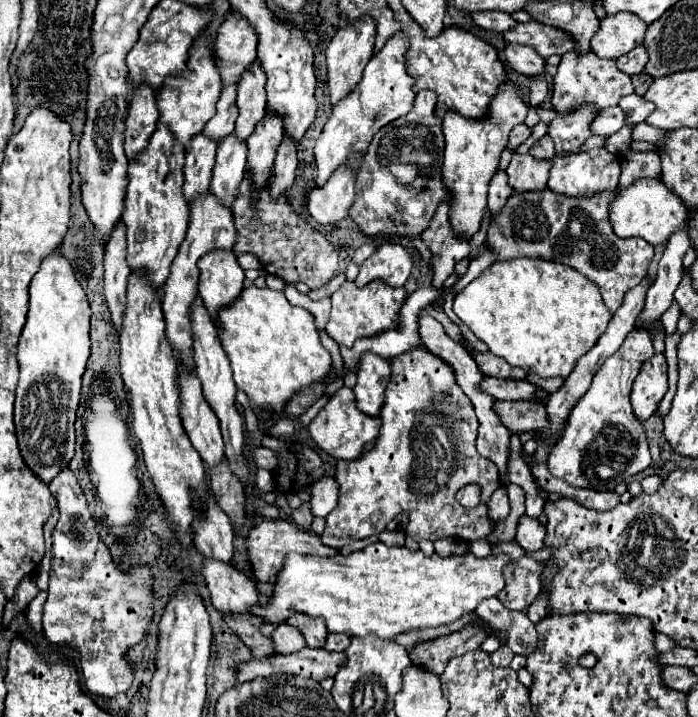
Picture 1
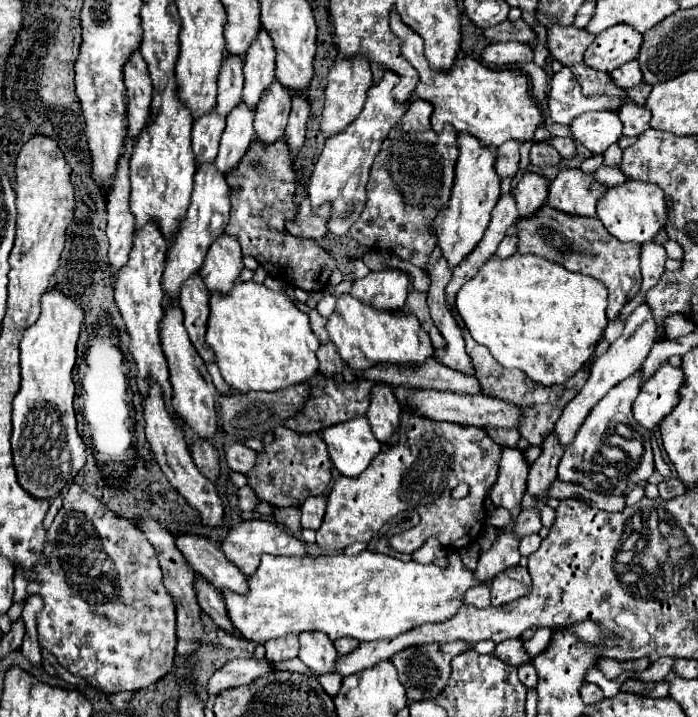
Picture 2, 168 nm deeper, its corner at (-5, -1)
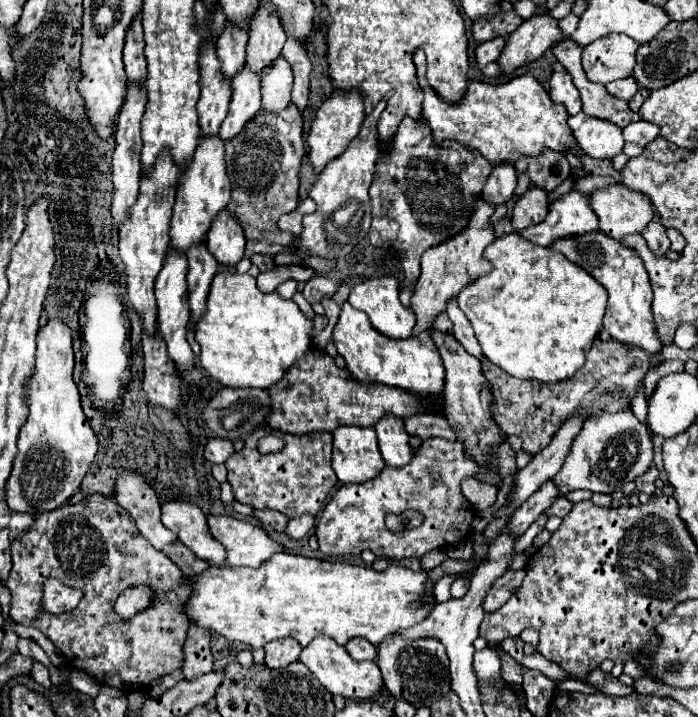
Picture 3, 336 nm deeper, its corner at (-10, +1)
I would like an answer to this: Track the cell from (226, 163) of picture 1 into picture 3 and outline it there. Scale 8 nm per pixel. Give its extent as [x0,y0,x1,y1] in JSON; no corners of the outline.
[220,66,260,140]

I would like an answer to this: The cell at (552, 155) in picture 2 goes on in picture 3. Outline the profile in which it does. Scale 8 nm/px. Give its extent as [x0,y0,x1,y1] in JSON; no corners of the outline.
[514,150,572,192]

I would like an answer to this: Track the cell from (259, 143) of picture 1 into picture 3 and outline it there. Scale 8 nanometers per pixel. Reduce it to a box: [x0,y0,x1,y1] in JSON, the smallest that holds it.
[262,58,292,112]

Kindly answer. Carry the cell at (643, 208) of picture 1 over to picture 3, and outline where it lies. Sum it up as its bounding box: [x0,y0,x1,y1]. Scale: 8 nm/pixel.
[590,184,654,240]

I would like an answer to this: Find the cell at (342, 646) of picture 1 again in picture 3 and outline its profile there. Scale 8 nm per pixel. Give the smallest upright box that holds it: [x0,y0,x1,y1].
[346,638,376,660]

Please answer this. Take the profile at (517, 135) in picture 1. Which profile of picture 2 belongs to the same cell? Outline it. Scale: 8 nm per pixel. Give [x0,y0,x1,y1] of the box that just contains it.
[495,140,519,178]

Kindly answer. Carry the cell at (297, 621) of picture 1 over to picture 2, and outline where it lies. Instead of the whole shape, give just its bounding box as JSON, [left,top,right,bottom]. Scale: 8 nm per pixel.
[299,632,337,674]

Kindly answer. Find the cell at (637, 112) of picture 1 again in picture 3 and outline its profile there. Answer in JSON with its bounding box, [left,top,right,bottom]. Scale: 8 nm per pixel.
[624,120,660,146]

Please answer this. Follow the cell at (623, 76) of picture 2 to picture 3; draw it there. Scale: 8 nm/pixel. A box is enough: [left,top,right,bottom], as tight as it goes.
[606,76,638,102]

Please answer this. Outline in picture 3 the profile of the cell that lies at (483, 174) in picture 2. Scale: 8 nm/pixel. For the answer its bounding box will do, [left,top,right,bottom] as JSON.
[410,198,494,336]

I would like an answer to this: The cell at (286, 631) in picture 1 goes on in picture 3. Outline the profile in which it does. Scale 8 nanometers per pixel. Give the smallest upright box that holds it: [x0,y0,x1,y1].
[264,638,302,668]

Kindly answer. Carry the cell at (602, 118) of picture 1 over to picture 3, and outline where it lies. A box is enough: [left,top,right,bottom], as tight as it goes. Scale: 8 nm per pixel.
[568,112,624,160]

